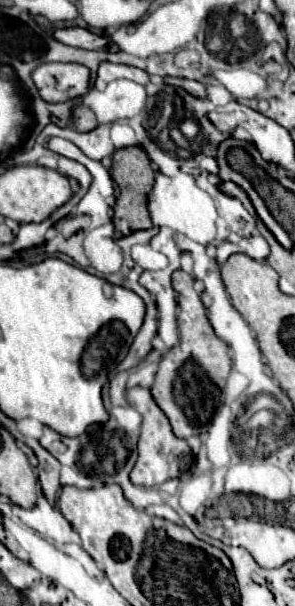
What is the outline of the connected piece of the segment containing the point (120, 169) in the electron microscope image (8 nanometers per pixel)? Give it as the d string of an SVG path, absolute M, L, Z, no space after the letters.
M141 147L117 149L113 153L111 175L113 175L113 181L117 183L117 187L121 189L119 197L117 197L117 203L115 203L115 215L113 215L115 233L119 237L123 237L123 235L129 235L133 231L153 227L153 223L149 219L149 211L147 211L147 195L153 189L155 173L153 173L153 167L151 167L151 161L149 161L147 153Z

